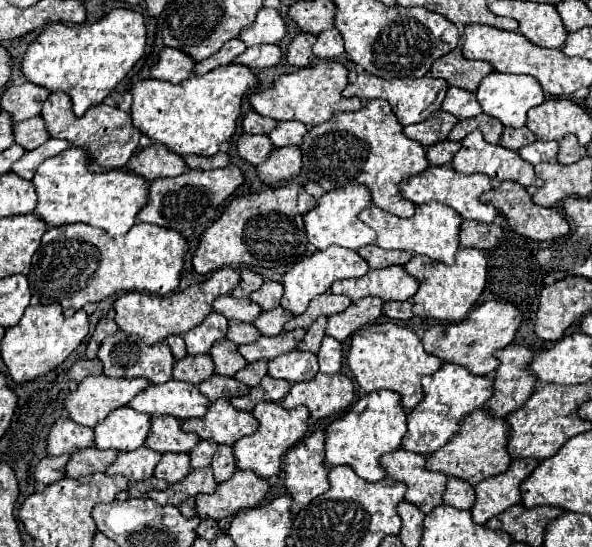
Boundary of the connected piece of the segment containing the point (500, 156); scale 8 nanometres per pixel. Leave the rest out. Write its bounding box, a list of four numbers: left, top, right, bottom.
[453,131,541,189]

